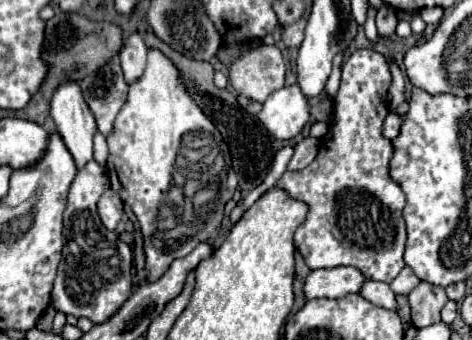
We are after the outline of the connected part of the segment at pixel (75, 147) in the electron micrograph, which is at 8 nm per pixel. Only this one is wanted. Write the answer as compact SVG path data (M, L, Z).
M65 82L55 90L51 118L77 168L83 168L83 164L93 160L93 136L97 134L97 124L81 96L79 82Z

